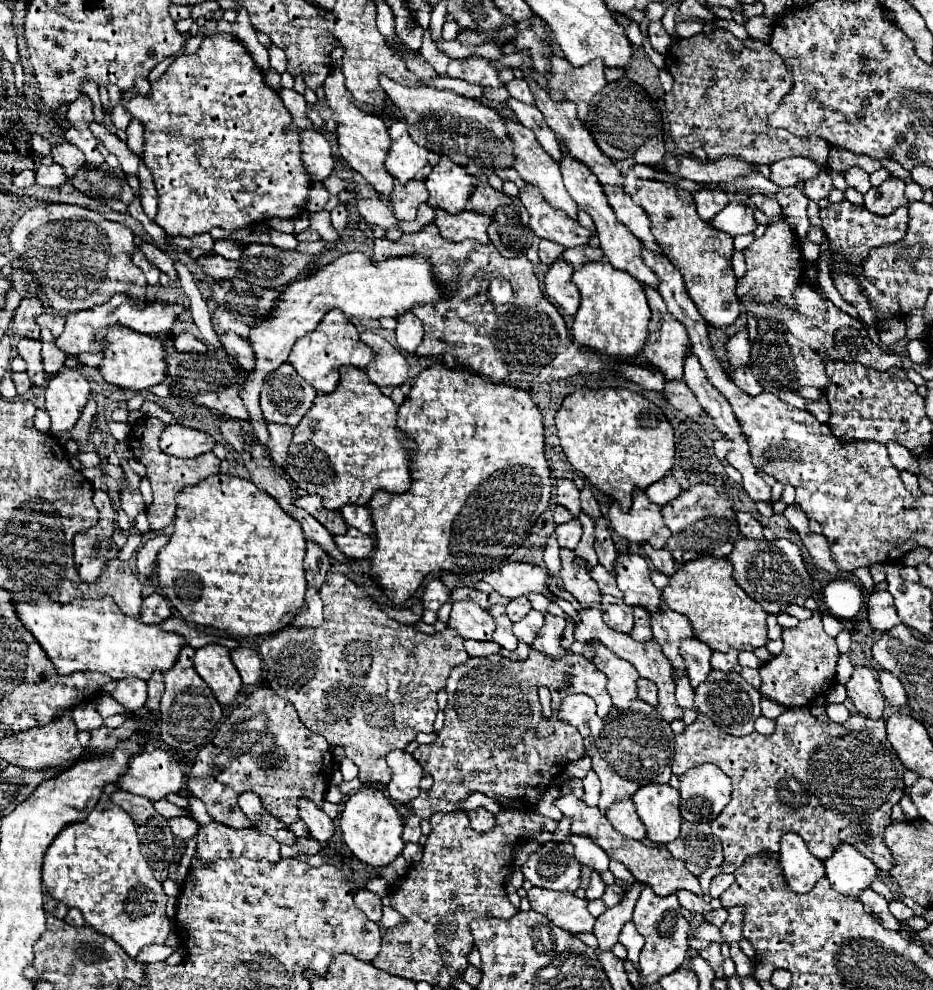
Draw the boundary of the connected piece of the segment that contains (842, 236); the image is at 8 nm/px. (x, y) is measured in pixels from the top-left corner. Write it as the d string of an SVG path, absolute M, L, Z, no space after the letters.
M842 201L838 205L830 205L830 207L820 209L820 219L822 219L822 229L824 229L824 233L830 241L832 251L840 259L846 259L846 261L858 265L866 259L868 249L880 247L880 245L886 245L886 243L892 243L892 241L900 241L906 235L908 207L900 207L892 215L880 217L880 215L866 211L862 205L852 205L848 201Z

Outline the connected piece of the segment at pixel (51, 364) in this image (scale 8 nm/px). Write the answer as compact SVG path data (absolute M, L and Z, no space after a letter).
M42 331L42 361L48 375L58 373L66 361L66 353L56 347L54 337L48 331Z

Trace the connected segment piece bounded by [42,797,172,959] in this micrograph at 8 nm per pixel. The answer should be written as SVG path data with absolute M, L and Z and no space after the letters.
M102 797L100 803L82 823L72 823L52 841L44 857L42 883L52 899L76 907L82 911L86 925L98 933L114 939L132 959L150 943L164 943L172 931L172 921L166 917L166 893L162 885L154 879L148 863L140 853L140 841L136 837L136 827L130 815L114 805L108 797Z

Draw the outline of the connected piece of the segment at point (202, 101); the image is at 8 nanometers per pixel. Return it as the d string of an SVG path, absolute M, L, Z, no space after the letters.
M214 19L206 21L204 31L206 31L206 35L200 43L200 49L194 55L186 55L186 53L178 55L176 61L168 67L168 71L152 83L150 97L134 95L126 105L126 109L132 113L132 117L144 125L144 165L150 169L156 191L158 191L158 213L154 217L154 223L160 225L166 231L166 235L194 237L194 235L208 233L212 227L222 227L224 231L232 233L236 229L242 229L242 227L254 225L254 223L264 223L272 217L294 219L296 215L300 215L304 211L304 203L306 203L308 191L310 191L310 177L304 173L304 165L300 159L300 153L302 153L300 151L300 131L288 129L288 125L292 123L292 117L290 117L288 109L282 105L278 93L272 91L264 83L264 75L258 69L258 65L252 61L248 49L232 33L220 33L216 29Z

